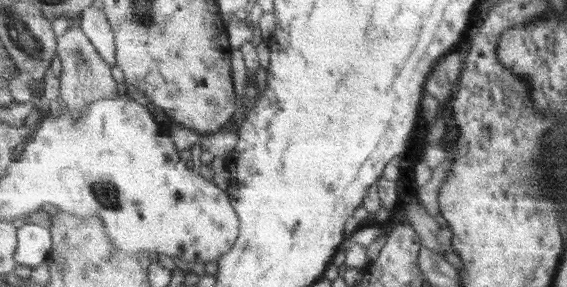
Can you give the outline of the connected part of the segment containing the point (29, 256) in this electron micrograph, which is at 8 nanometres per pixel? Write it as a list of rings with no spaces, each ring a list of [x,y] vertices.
[[[28,222],[20,228],[20,245],[16,255],[19,266],[38,268],[49,261],[54,248],[52,232],[48,227]]]

